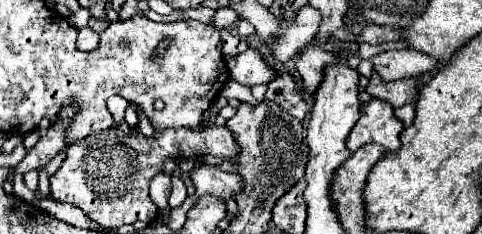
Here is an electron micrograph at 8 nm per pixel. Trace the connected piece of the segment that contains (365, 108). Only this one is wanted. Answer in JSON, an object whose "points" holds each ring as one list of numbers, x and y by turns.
{"points":[[372,98,370,102,362,104,360,120,346,138,346,146,350,152,356,152,360,146,376,142,388,152,396,152,400,148,398,136,402,128,404,124,394,116,394,108,384,100]]}

